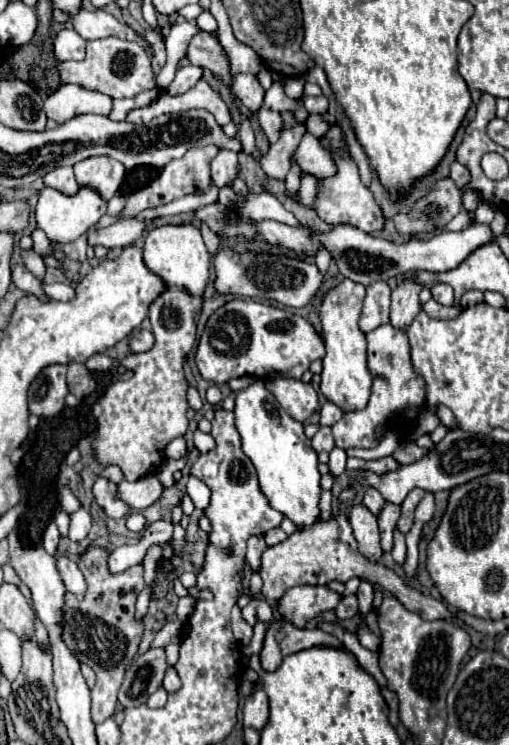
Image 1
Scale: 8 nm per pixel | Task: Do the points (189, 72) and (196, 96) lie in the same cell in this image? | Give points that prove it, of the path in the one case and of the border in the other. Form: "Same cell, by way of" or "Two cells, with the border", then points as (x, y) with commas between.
Two cells, with the border (165, 91), (171, 95), (183, 94), (191, 89), (191, 87), (194, 87), (199, 79), (202, 79)

